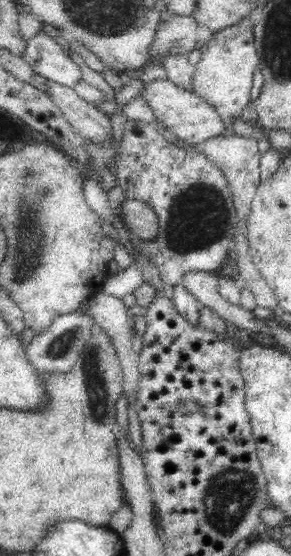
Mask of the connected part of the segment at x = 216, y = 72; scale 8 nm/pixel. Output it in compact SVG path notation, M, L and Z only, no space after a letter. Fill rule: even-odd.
M245 17L235 24L211 33L210 39L202 45L201 60L195 65L193 73L193 92L215 107L225 123L225 137L235 134L233 123L241 118L244 108L251 102L252 79L255 69L259 66L254 33L251 31L252 24L249 17Z

